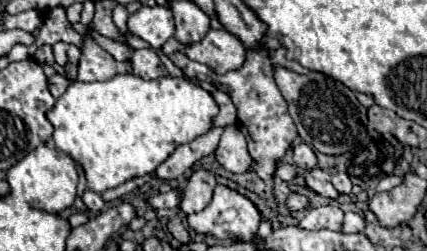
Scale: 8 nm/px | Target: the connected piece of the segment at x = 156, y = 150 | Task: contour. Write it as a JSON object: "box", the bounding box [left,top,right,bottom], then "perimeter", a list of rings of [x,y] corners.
{"box":[47,73,217,193],"perimeter":[[[133,73],[115,75],[103,83],[81,83],[73,81],[69,89],[57,99],[55,107],[47,113],[53,123],[55,147],[69,153],[77,163],[83,165],[87,187],[95,193],[115,189],[127,179],[153,173],[179,145],[191,143],[213,129],[213,117],[217,115],[217,103],[211,93],[201,89],[197,83],[185,77],[159,77],[145,81]]]}

